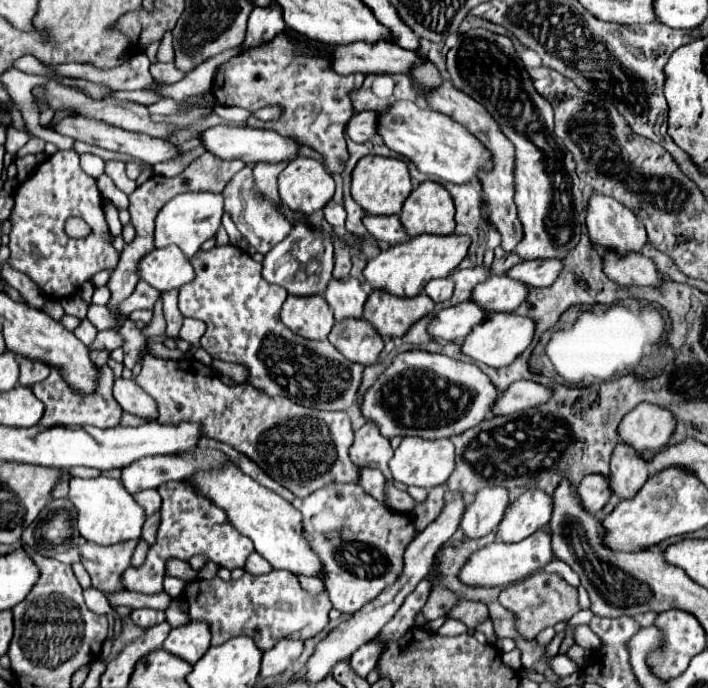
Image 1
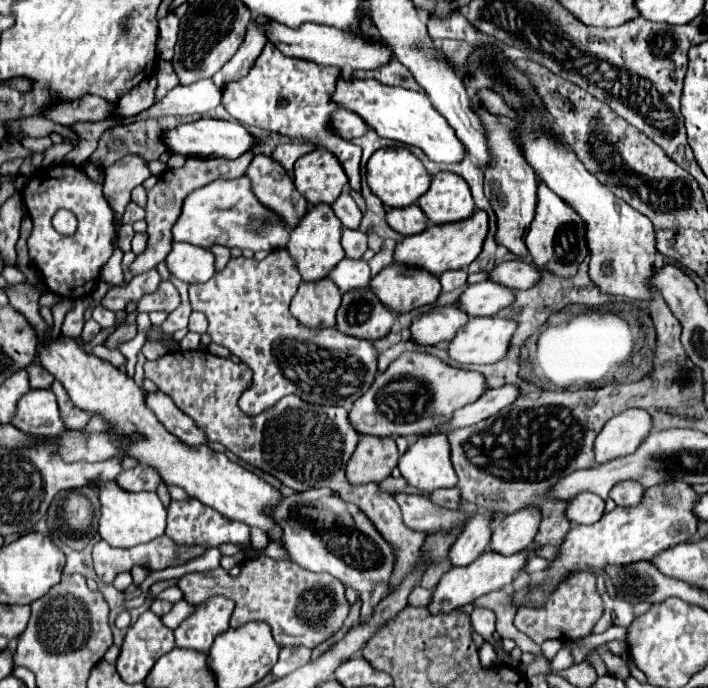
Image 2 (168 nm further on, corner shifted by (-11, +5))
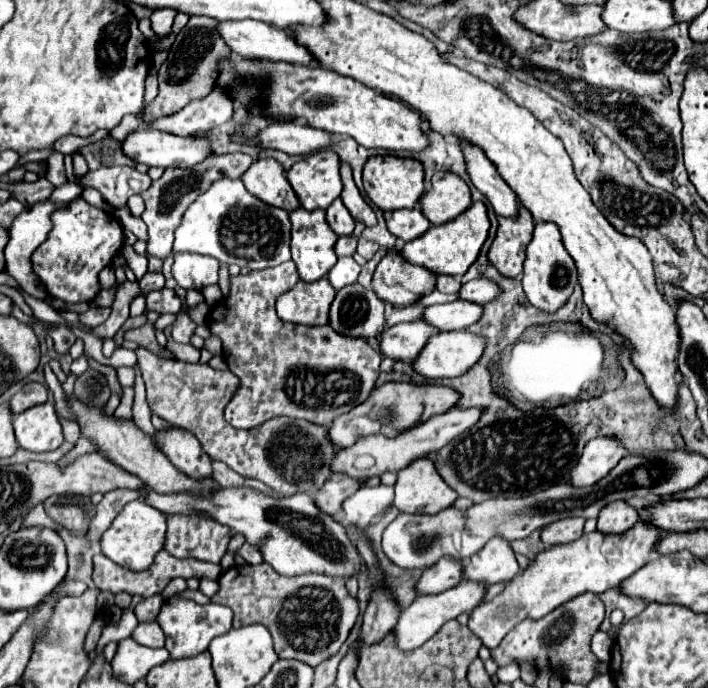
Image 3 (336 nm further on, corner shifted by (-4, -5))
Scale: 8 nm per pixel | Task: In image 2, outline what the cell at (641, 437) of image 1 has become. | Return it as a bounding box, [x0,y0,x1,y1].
[594,408,652,464]

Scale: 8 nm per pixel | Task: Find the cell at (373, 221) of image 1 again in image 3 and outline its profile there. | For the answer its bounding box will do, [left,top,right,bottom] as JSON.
[387,208,429,242]

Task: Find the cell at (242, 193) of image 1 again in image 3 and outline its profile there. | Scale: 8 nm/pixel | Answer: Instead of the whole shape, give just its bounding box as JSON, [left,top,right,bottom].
[241,158,301,212]

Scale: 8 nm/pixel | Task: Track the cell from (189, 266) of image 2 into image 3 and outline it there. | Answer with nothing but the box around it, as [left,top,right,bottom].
[173,254,219,290]

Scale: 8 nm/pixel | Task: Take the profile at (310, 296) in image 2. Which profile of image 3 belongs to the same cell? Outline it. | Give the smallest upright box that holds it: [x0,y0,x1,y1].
[277,278,335,326]

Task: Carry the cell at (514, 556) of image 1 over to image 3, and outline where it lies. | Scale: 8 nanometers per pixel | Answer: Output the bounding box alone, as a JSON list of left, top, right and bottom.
[395,580,487,650]

